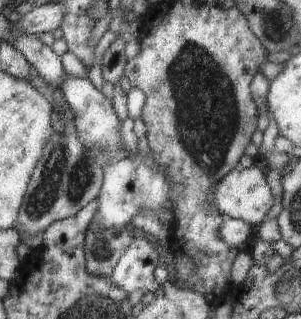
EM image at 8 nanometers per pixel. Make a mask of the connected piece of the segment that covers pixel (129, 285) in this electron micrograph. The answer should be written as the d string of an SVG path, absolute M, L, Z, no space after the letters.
M144 236L134 237L131 246L119 257L111 278L129 294L137 289L154 293L160 288L154 278L154 269L160 259L159 248Z

